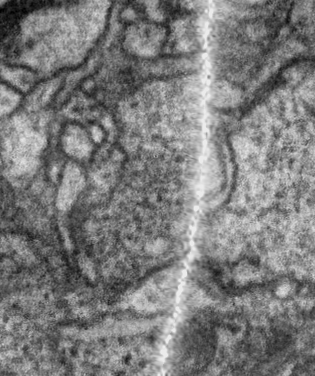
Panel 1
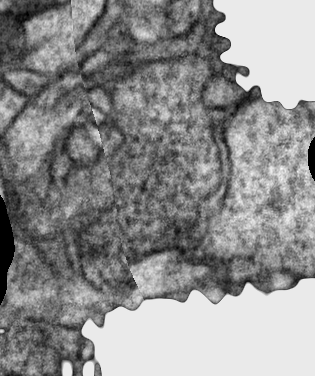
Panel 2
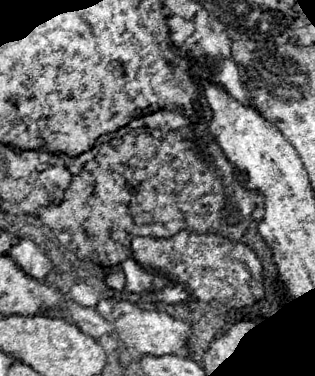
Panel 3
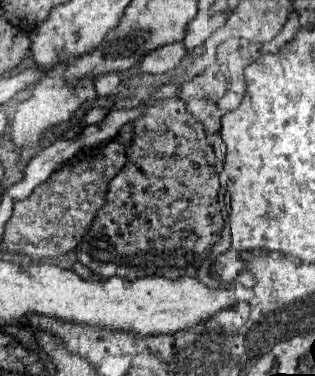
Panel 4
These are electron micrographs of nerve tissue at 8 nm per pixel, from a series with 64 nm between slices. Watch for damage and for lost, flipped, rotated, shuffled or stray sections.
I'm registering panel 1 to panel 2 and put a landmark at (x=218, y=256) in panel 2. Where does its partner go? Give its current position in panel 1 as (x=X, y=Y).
(x=222, y=259)

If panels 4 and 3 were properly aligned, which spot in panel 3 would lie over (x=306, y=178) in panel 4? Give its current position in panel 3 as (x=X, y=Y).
(x=87, y=56)

